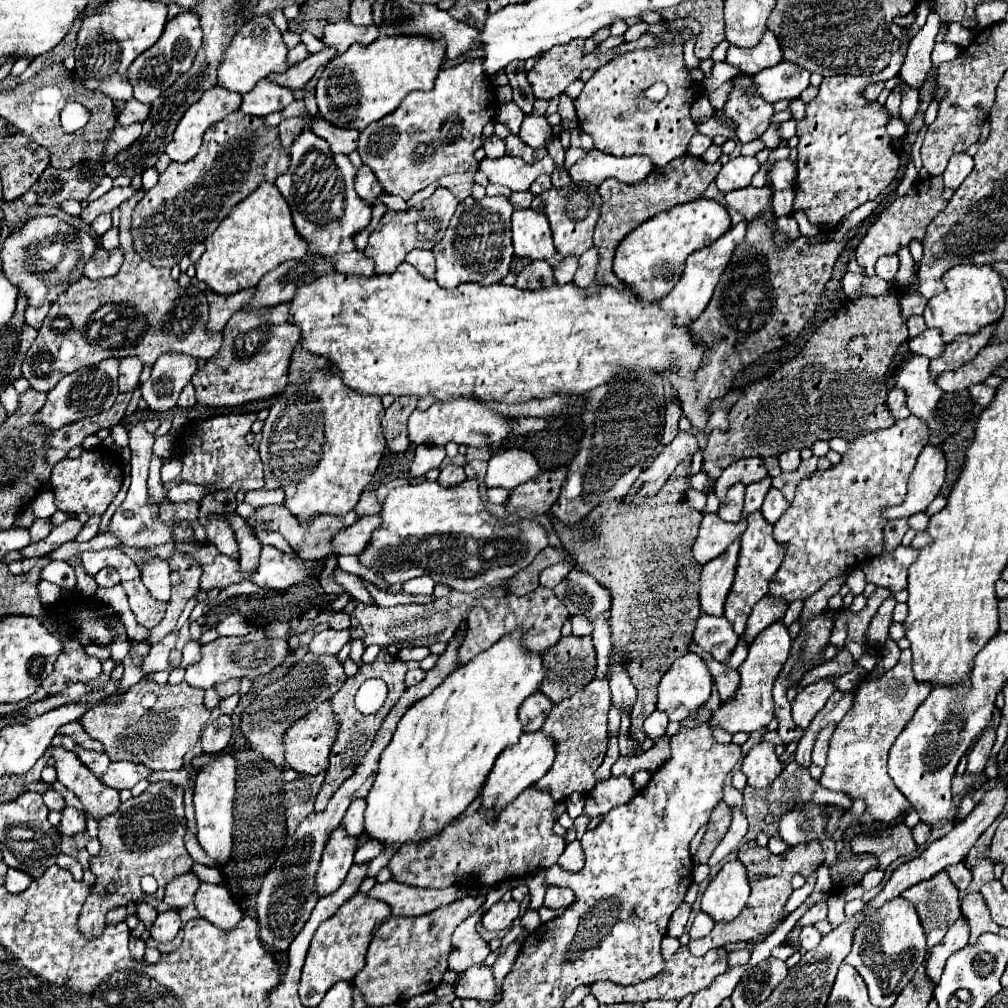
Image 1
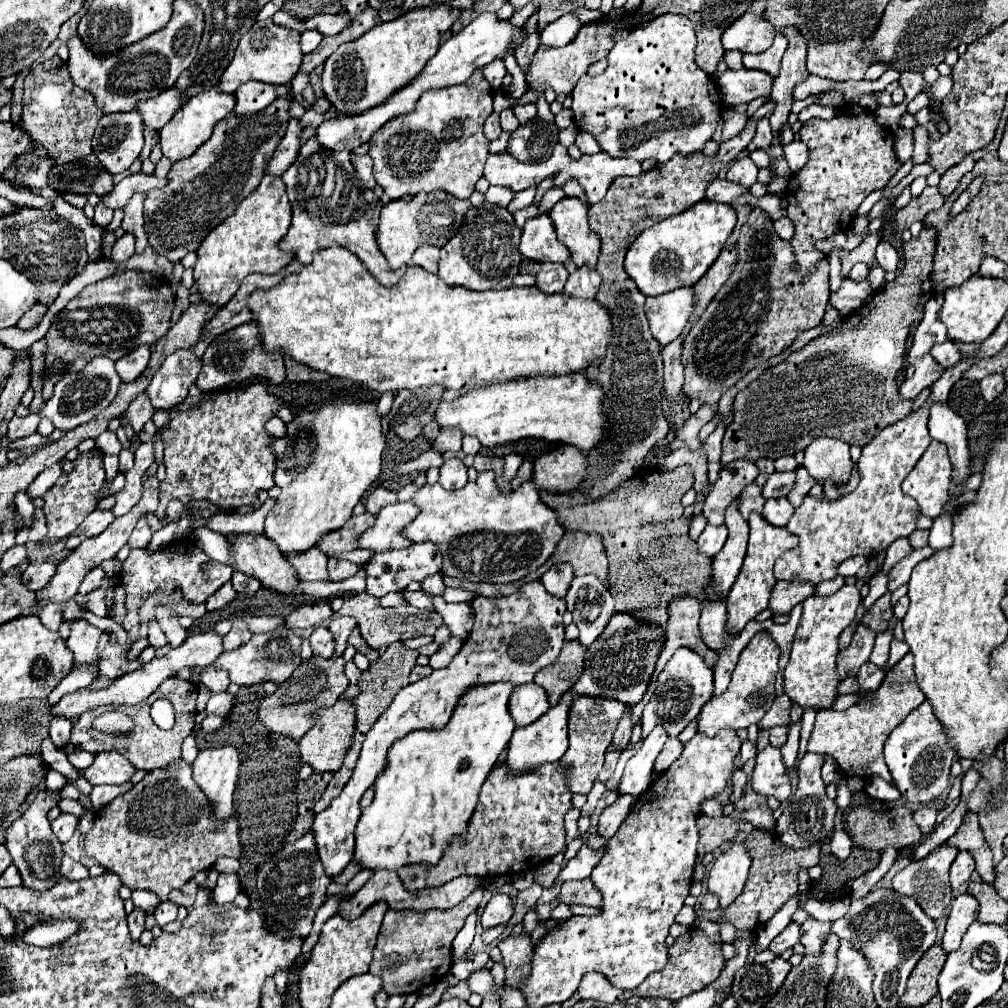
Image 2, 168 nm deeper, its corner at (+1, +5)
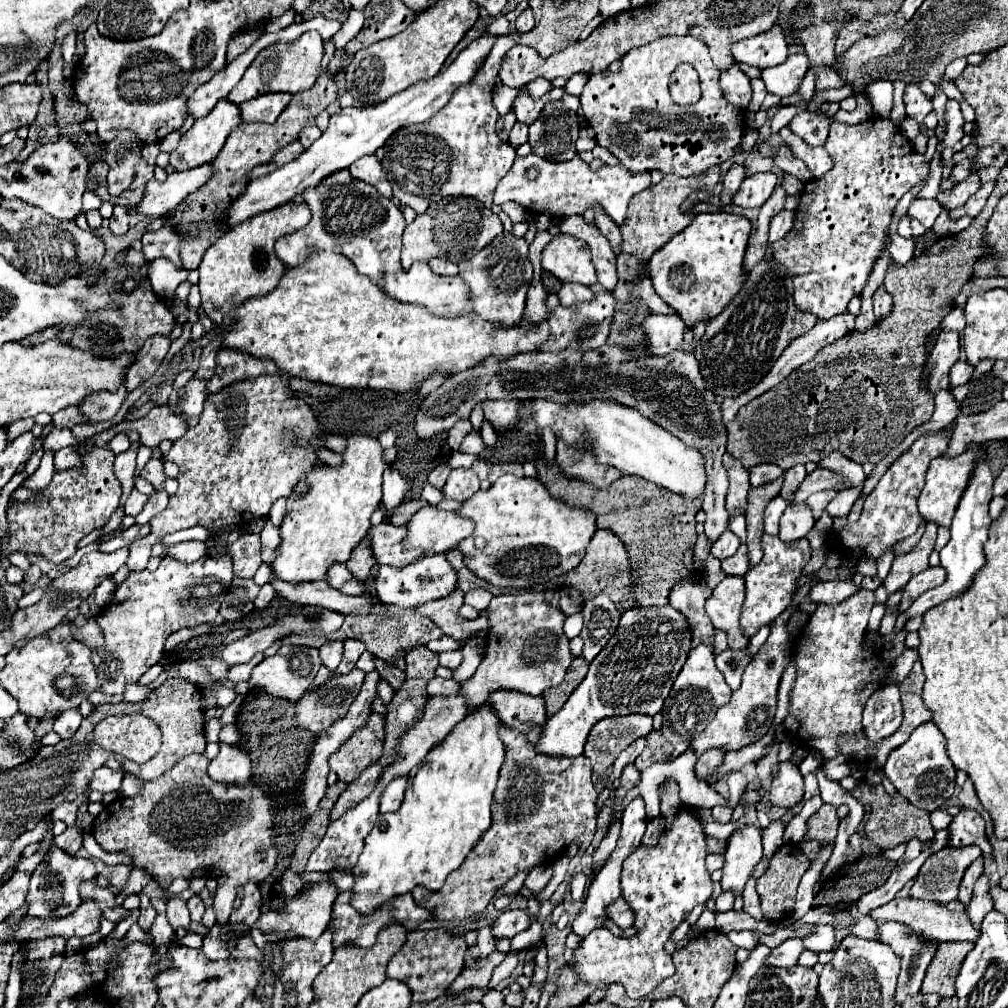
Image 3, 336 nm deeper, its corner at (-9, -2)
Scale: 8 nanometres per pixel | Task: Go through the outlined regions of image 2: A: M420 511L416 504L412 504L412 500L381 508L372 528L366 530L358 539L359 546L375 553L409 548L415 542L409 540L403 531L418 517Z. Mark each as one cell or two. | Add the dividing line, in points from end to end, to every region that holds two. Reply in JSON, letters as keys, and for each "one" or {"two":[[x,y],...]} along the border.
{"A":"one"}

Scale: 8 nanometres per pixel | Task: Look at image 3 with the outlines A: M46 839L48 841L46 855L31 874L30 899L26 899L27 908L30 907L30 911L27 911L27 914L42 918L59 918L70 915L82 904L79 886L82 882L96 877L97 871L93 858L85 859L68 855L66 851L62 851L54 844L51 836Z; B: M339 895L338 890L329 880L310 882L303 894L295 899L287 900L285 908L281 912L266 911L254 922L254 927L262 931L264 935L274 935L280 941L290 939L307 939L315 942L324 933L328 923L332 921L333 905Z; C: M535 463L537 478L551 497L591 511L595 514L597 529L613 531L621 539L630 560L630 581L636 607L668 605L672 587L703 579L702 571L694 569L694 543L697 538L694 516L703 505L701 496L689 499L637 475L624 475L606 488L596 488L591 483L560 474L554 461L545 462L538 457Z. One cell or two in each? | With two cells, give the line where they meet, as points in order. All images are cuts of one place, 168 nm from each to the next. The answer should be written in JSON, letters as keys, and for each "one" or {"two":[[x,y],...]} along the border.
{"A":"one","B":"one","C":"one"}

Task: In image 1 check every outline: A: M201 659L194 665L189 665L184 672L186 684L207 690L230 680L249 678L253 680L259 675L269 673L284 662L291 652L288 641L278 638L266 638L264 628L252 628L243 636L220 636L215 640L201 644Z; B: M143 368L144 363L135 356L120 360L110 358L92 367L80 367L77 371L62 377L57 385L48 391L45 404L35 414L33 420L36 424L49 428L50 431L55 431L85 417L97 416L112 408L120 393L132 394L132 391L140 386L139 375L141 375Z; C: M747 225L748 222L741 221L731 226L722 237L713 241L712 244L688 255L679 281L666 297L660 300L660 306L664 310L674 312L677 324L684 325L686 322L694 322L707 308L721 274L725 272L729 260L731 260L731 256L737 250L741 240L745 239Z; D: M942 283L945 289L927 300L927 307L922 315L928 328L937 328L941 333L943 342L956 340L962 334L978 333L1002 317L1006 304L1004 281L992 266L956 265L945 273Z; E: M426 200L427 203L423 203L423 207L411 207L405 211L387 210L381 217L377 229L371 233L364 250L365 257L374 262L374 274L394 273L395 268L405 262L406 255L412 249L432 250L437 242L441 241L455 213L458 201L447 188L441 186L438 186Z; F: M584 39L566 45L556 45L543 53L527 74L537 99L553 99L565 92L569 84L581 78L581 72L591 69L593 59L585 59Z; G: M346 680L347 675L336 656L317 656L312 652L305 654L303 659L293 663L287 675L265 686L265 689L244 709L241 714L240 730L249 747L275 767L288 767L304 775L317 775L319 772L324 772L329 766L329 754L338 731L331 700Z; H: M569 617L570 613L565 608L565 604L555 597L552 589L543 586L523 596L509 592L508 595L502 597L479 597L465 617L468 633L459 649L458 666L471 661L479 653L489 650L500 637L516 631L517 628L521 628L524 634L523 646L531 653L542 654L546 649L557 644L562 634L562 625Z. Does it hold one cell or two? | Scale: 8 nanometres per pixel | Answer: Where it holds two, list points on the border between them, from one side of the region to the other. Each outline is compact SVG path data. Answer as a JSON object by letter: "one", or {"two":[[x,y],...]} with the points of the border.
{"A":"one","B":{"two":[[120,360],[117,369],[117,389],[120,392]]},"C":"one","D":"one","E":"one","F":"one","G":{"two":[[330,701],[323,700],[284,731],[281,745],[284,748],[285,766]]},"H":"one"}

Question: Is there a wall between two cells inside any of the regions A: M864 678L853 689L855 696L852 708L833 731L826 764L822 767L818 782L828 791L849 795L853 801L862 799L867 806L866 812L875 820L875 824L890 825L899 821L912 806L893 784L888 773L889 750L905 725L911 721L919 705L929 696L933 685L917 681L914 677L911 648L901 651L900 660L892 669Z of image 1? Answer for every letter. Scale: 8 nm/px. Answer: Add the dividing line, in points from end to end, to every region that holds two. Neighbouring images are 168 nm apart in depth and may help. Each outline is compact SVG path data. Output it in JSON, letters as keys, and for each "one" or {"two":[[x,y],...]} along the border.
{"A":"one"}

